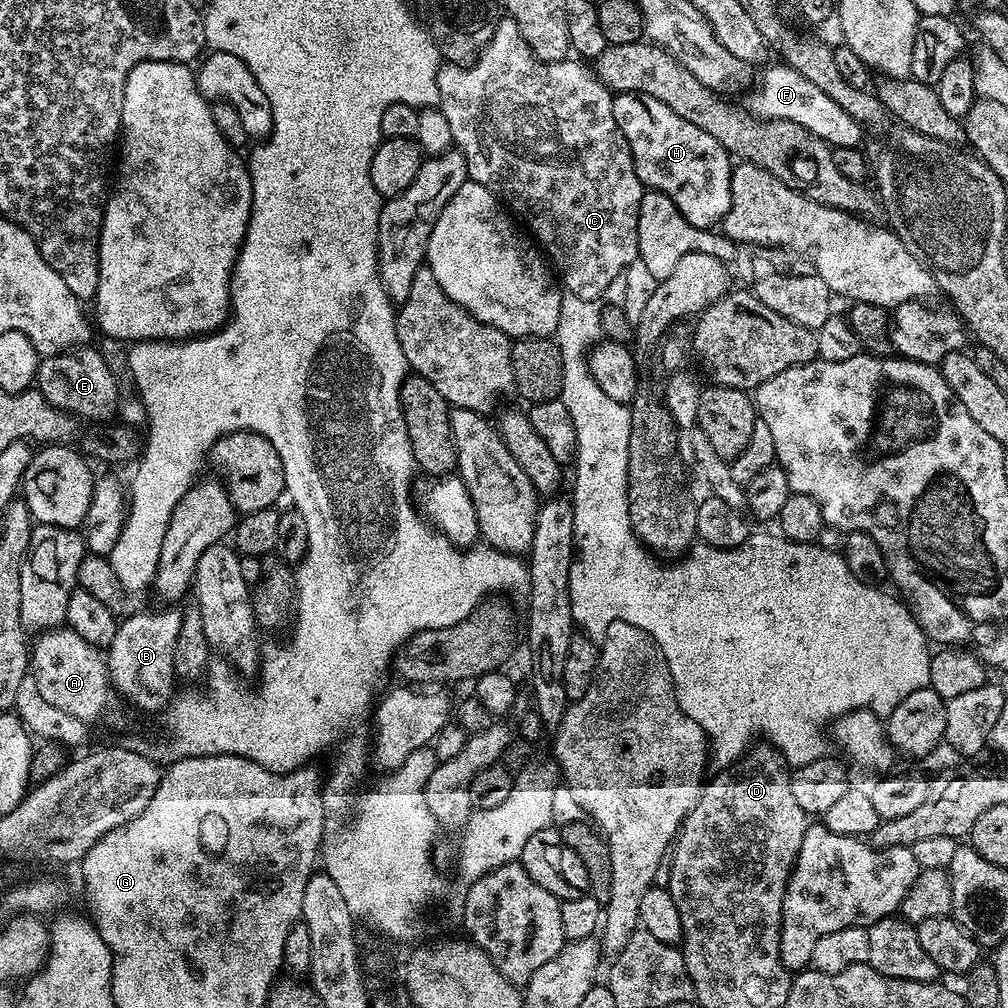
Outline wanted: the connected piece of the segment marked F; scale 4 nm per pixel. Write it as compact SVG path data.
M777 64L766 69L758 84L758 90L752 93L746 103L749 111L757 119L788 120L810 130L816 137L822 138L831 147L855 148L861 145L864 129L843 110L834 98L829 98L814 82L809 82L792 67Z

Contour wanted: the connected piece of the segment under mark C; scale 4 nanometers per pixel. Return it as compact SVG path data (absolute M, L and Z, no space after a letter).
M502 18L494 30L492 41L486 45L480 57L476 59L476 63L467 66L445 63L441 67L438 76L438 90L440 91L438 109L445 115L446 121L450 122L453 145L466 158L468 179L489 188L497 198L503 201L519 217L522 224L522 219L524 219L525 225L523 224L523 227L538 241L539 247L546 253L547 259L551 261L555 271L558 273L559 283L571 295L578 298L586 298L587 300L599 301L601 299L600 295L615 280L617 283L623 277L630 264L634 263L639 257L639 203L642 202L646 189L636 173L634 158L630 154L630 146L626 142L618 122L614 122L614 106L612 105L614 93L612 89L607 88L596 77L595 71L591 67L586 68L585 66L587 66L585 63L576 58L565 58L556 64L547 64L544 60L539 60L530 50L526 38L522 38L522 30L518 30L516 23L511 18Z

